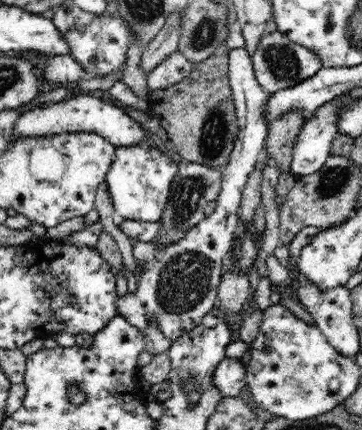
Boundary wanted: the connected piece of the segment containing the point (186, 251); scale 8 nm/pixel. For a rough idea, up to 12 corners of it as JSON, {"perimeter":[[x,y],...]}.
{"perimeter":[[227,51],[239,135],[217,207],[170,244],[131,239],[116,315],[177,339],[215,313],[271,94]]}

